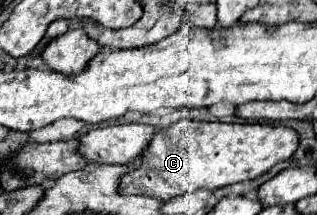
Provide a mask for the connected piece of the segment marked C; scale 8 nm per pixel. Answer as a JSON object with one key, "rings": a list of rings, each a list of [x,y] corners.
{"rings":[[[184,119],[160,131],[146,155],[134,163],[134,171],[122,177],[122,193],[146,193],[160,199],[174,199],[184,193],[208,187],[218,189],[240,181],[256,179],[280,161],[288,161],[298,149],[298,133],[292,127],[260,123],[222,123]]]}

